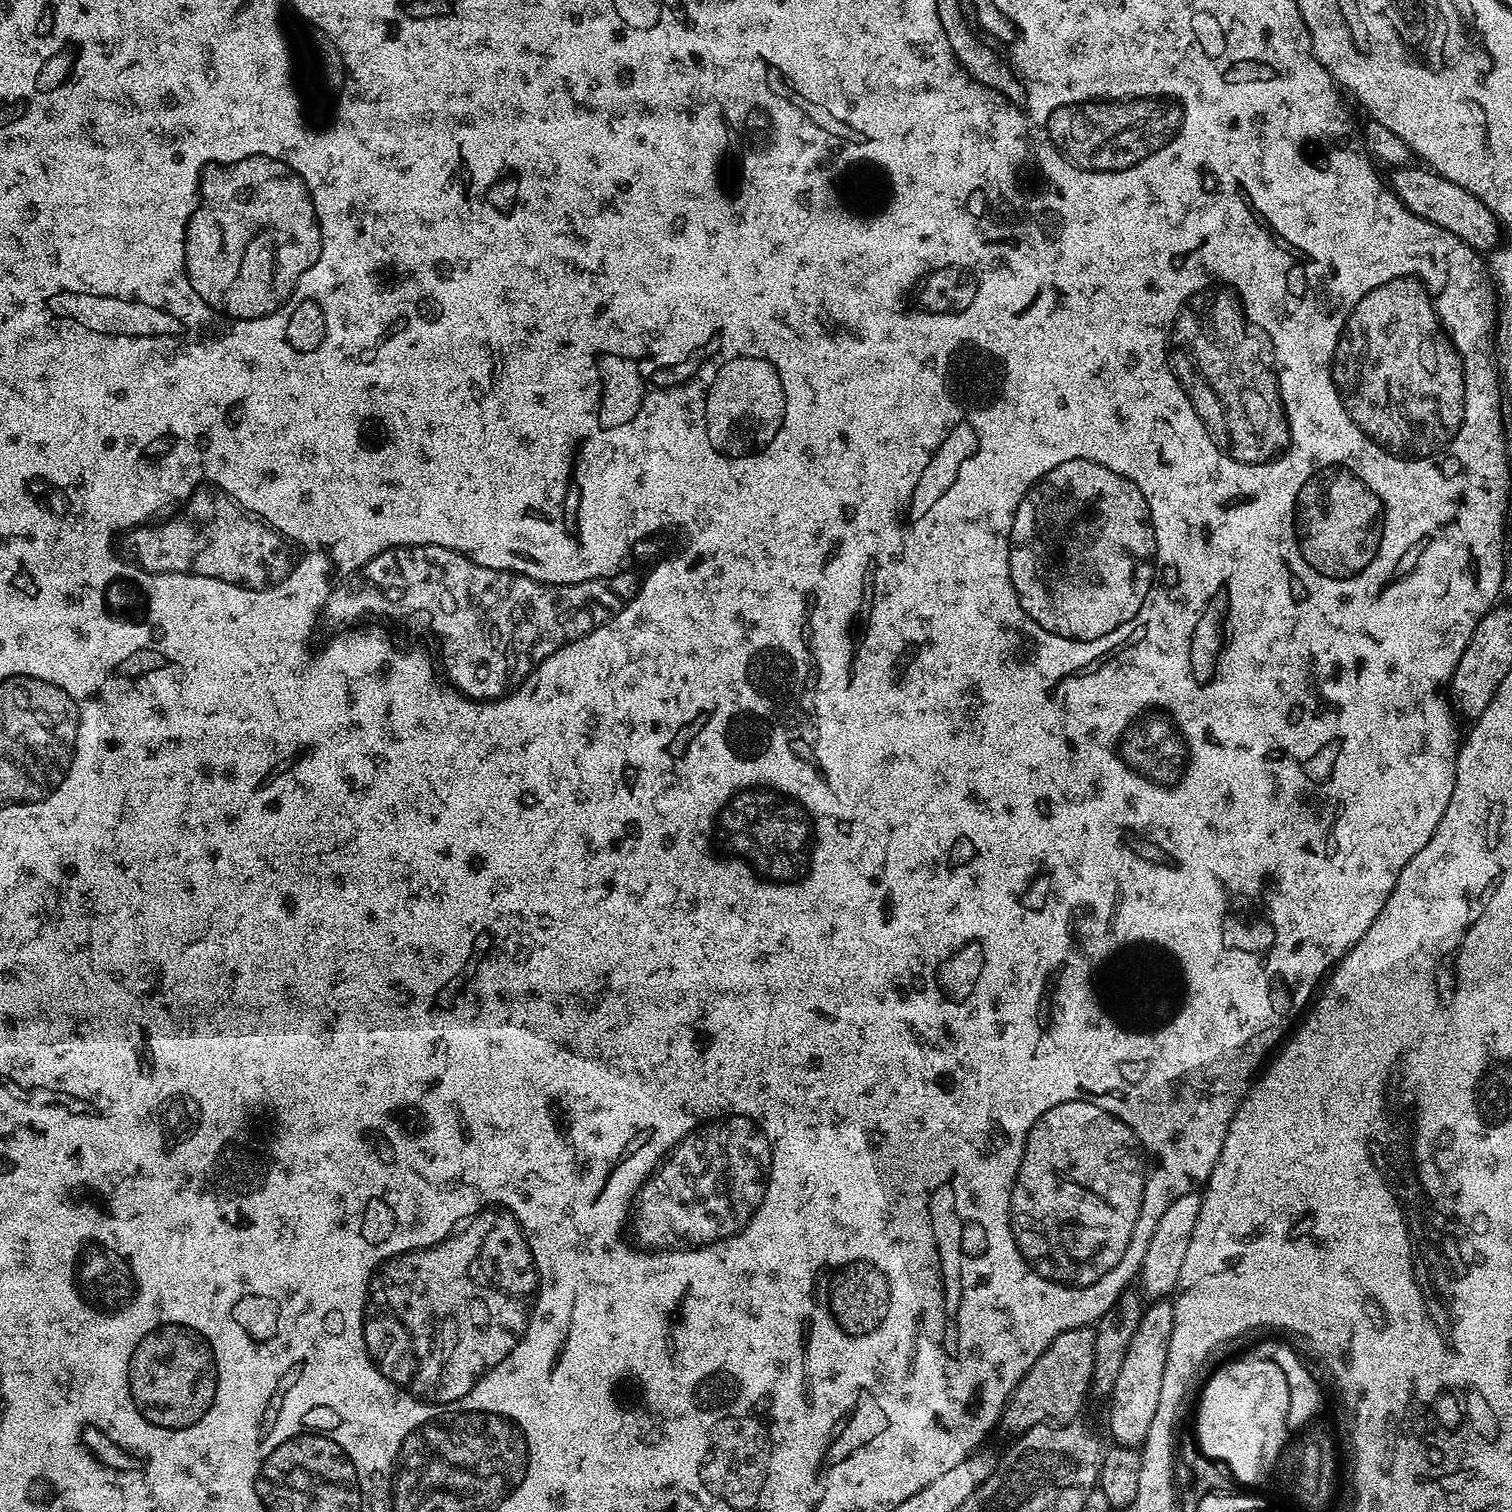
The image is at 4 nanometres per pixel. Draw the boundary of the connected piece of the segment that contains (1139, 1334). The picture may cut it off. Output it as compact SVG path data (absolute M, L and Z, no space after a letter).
M1161 1298L1145 1307L1138 1330L1134 1330L1134 1338L1130 1338L1130 1350L1126 1350L1122 1370L1118 1370L1118 1382L1114 1382L1110 1397L1112 1405L1108 1408L1108 1428L1119 1447L1139 1449L1146 1434L1150 1434L1150 1422L1154 1422L1154 1414L1158 1414L1158 1398L1162 1398L1162 1374L1166 1370L1173 1324L1172 1300Z

